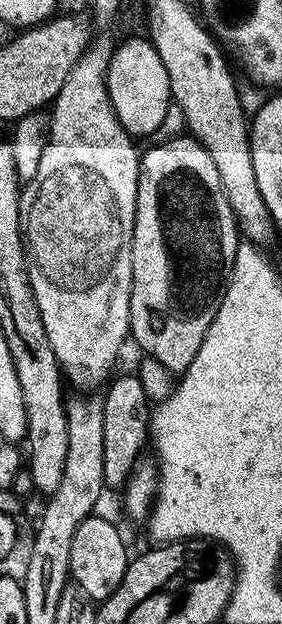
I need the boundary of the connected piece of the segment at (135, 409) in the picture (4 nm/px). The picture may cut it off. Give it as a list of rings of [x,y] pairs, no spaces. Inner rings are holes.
[[[135,373],[121,375],[103,392],[101,400],[103,411],[103,477],[106,488],[124,488],[139,462],[137,454],[141,446],[146,446],[150,438],[149,421],[151,404],[143,393],[143,385]]]

